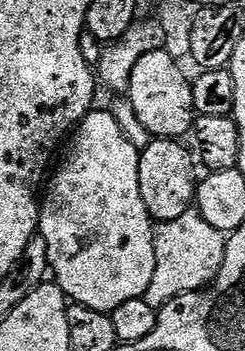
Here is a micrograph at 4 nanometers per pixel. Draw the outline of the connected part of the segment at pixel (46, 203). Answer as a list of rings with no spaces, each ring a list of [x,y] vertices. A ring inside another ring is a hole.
[[[95,108],[87,114],[86,119],[73,131],[72,141],[69,143],[69,146],[70,151],[67,152],[66,159],[59,164],[58,171],[56,171],[56,166],[53,173],[49,175],[48,185],[45,187],[45,190],[47,189],[46,194],[44,190],[44,197],[40,202],[38,229],[44,244],[48,244],[49,273],[52,275],[53,281],[57,282],[59,288],[65,292],[67,299],[71,303],[80,306],[109,312],[120,308],[120,304],[125,304],[127,300],[145,298],[148,292],[148,284],[152,284],[152,272],[156,272],[156,248],[154,247],[154,231],[156,226],[150,217],[148,208],[144,208],[144,196],[140,196],[140,160],[138,159],[140,151],[134,147],[132,140],[128,140],[124,136],[124,132],[117,120],[114,119],[113,113],[109,109],[101,110],[101,108]]]

